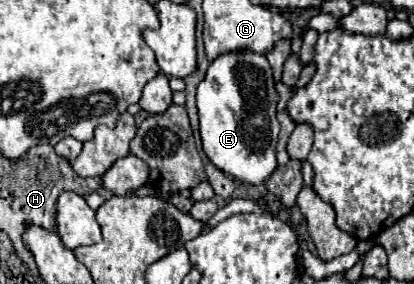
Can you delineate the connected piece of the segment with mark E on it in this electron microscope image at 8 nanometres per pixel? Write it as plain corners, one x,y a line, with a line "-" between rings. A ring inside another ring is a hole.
226,53
208,67
196,93
202,149
210,163
242,185
262,185
276,171
278,93
266,57

